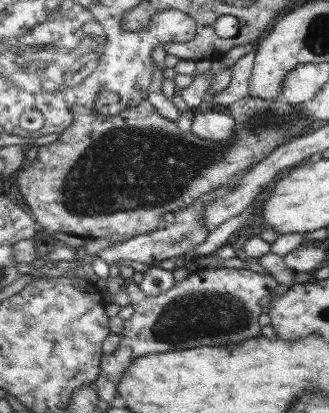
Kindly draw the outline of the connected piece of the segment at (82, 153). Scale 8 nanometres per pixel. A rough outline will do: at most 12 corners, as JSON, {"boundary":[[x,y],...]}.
{"boundary":[[148,99],[73,122],[17,183],[47,234],[152,233],[313,120],[229,106],[213,142]]}

